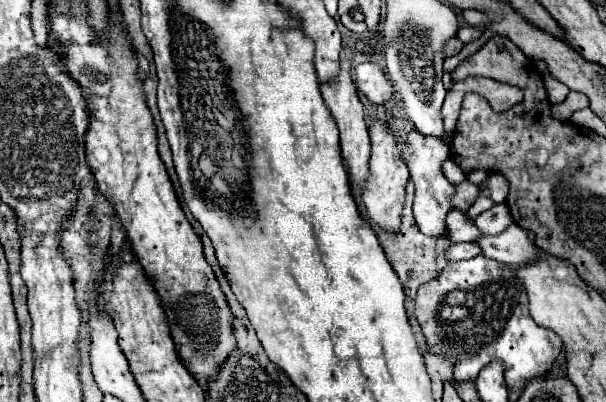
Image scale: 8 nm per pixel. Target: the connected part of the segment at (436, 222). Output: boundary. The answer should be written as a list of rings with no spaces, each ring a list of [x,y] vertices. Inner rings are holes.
[[[410,131],[410,133],[406,133],[406,137],[402,141],[400,155],[410,169],[410,179],[416,185],[414,219],[416,219],[418,229],[430,237],[444,235],[444,217],[452,209],[448,203],[448,197],[454,193],[454,185],[450,185],[442,173],[442,163],[450,157],[450,147],[436,137],[424,137],[418,131]]]

